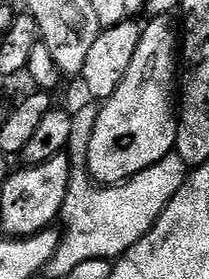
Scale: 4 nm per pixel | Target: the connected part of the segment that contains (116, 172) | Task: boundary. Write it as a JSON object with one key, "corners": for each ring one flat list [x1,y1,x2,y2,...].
{"corners":[[152,17,143,24,138,49,134,53,134,61,130,61,130,69,126,69,126,77,114,89,114,93,103,100,96,118,96,131,90,137,87,169,97,184,111,185,125,183,130,177,142,173,142,169,150,169,162,157,173,154,176,149,176,125,178,122,178,31,172,28,172,19,168,17]]}

